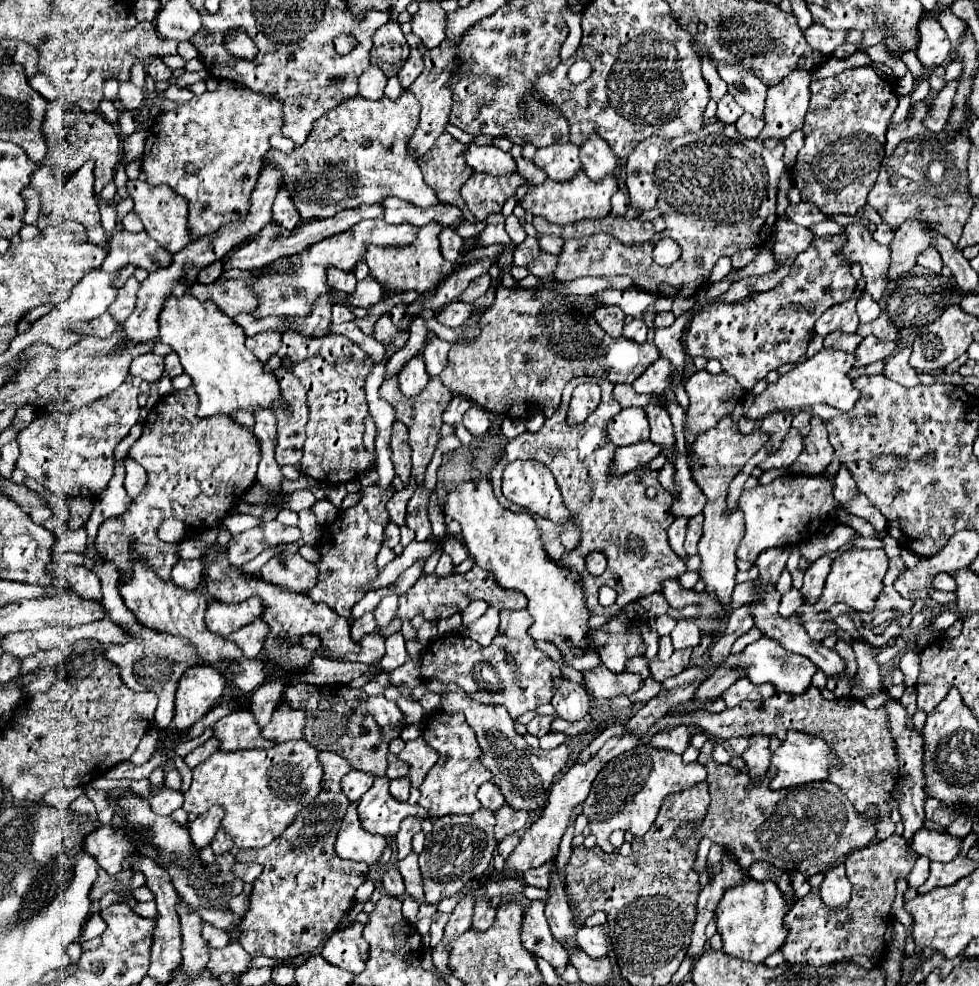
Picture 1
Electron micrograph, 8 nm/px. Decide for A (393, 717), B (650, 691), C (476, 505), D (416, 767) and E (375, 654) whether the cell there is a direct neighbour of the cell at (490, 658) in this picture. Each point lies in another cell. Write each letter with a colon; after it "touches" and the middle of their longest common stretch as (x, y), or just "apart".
A: apart
B: apart
C: touches (531, 625)
D: apart
E: apart

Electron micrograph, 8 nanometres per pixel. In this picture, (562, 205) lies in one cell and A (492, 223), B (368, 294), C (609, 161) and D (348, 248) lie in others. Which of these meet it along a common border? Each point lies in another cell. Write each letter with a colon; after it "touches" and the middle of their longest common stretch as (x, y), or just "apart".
A: apart
B: apart
C: touches (591, 178)
D: apart

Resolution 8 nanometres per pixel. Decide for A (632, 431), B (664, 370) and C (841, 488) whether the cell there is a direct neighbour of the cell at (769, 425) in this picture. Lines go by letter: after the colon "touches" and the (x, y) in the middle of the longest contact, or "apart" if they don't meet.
A: apart
B: apart
C: apart

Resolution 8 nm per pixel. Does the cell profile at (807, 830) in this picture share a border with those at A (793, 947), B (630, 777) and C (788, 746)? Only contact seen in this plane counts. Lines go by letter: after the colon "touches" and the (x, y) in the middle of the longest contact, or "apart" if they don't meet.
A: touches (857, 849)
B: touches (705, 769)
C: touches (796, 787)

